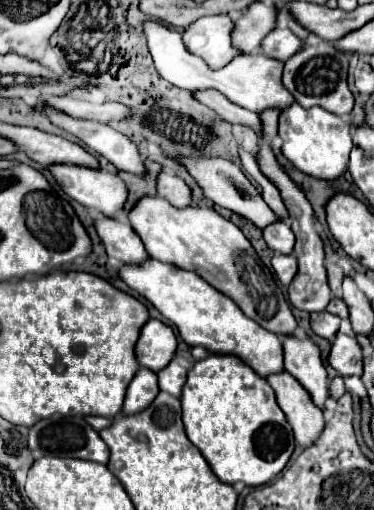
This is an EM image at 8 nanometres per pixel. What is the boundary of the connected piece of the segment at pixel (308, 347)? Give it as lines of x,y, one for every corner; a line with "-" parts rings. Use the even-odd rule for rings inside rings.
286,337
284,339
284,367
304,389
308,389
316,407
324,409
328,393
328,375
320,357
320,349
310,339

